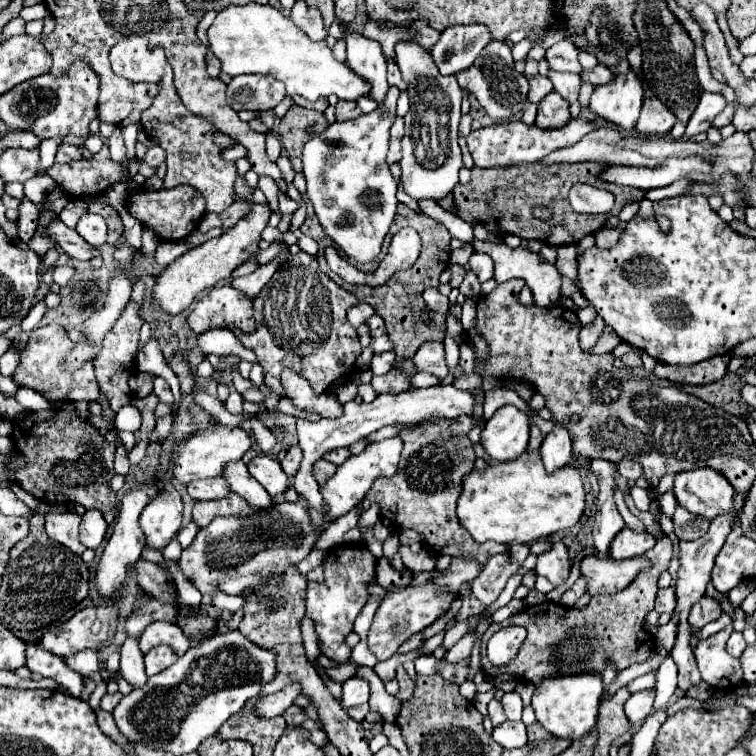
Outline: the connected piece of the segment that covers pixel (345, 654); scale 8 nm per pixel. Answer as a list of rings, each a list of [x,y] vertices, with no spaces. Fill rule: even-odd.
[[[364,543],[358,545],[340,545],[342,549],[330,551],[324,561],[324,581],[310,581],[306,589],[306,615],[316,623],[316,633],[320,637],[320,649],[326,657],[344,663],[350,657],[350,647],[344,643],[346,635],[352,631],[356,615],[362,611],[368,593],[366,583],[376,579],[376,559],[364,549]]]

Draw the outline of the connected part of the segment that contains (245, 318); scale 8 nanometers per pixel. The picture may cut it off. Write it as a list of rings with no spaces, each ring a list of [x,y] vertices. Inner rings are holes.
[[[232,285],[214,287],[210,293],[202,295],[194,309],[188,313],[188,327],[194,333],[204,333],[216,325],[238,325],[242,331],[254,329],[252,301],[240,295]]]

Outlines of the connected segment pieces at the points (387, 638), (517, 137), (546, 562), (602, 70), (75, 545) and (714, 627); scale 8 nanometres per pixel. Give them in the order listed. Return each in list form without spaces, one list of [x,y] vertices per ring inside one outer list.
[[[430,583],[422,585],[422,587],[408,587],[408,589],[400,591],[400,593],[386,595],[386,599],[380,603],[380,607],[378,607],[376,615],[374,615],[372,627],[368,631],[368,647],[370,647],[370,651],[380,661],[390,659],[410,635],[426,629],[434,619],[438,619],[444,611],[448,611],[452,599],[454,599],[454,593],[440,593]]]
[[[580,117],[572,119],[566,127],[554,131],[546,131],[536,125],[524,125],[522,121],[512,121],[512,123],[502,123],[502,125],[492,125],[492,127],[482,127],[478,131],[472,131],[468,135],[468,149],[470,155],[474,157],[476,167],[506,167],[516,163],[534,163],[560,147],[574,145],[592,129],[594,125],[586,123]]]
[[[556,541],[550,551],[538,555],[538,563],[534,571],[536,575],[546,577],[554,587],[564,585],[570,575],[570,559],[566,545],[562,541]]]
[[[596,65],[594,69],[584,69],[584,71],[582,71],[582,81],[592,83],[594,87],[598,87],[598,85],[610,83],[610,81],[612,81],[612,75],[614,75],[614,73],[612,73],[608,67]]]
[[[74,512],[46,513],[46,531],[60,545],[68,547],[76,555],[84,553],[84,545],[79,540],[81,517]]]
[[[723,613],[721,617],[713,622],[710,622],[706,624],[701,630],[700,630],[700,639],[705,639],[706,637],[709,637],[710,635],[717,633],[718,631],[724,629],[727,625],[729,625],[731,622],[731,617]]]

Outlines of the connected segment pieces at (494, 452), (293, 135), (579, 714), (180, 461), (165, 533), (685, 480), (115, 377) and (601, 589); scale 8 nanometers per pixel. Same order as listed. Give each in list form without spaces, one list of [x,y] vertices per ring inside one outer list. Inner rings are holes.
[[[514,405],[500,407],[482,429],[482,447],[486,453],[498,461],[508,463],[518,459],[528,445],[528,417]]]
[[[292,105],[290,111],[280,119],[278,125],[278,137],[288,151],[288,157],[292,161],[294,171],[302,171],[302,147],[304,143],[318,131],[322,131],[328,125],[324,113],[302,109],[298,105]]]
[[[572,675],[560,679],[544,679],[532,695],[532,707],[538,723],[546,731],[550,731],[558,739],[568,739],[574,743],[584,739],[590,733],[590,729],[596,725],[596,709],[602,691],[604,691],[604,683],[600,675]]]
[[[216,425],[210,429],[198,429],[194,431],[186,443],[176,451],[172,463],[174,463],[174,477],[180,483],[190,483],[194,479],[204,479],[204,477],[220,477],[224,467],[228,463],[238,463],[248,449],[252,449],[254,439],[248,431],[242,427],[224,427]]]
[[[166,485],[164,495],[150,501],[140,515],[140,529],[146,539],[146,549],[164,549],[170,543],[170,539],[176,537],[180,529],[180,521],[182,521],[182,499],[174,489],[174,485]]]
[[[708,467],[678,473],[672,491],[680,507],[708,521],[736,511],[732,485],[724,479],[724,475]]]
[[[138,279],[134,283],[134,291],[132,291],[132,299],[126,305],[124,313],[120,315],[120,319],[116,321],[114,329],[106,335],[104,339],[104,347],[100,351],[100,355],[94,361],[94,369],[96,369],[96,379],[100,385],[100,391],[108,397],[108,405],[110,409],[116,413],[120,407],[132,403],[132,391],[128,387],[128,377],[134,371],[134,355],[138,351],[138,343],[140,343],[140,325],[142,325],[142,317],[140,317],[140,307],[144,303],[144,295],[146,295],[146,285]]]
[[[588,555],[580,561],[580,575],[586,579],[588,593],[594,595],[610,595],[622,591],[636,579],[636,575],[648,571],[652,563],[642,557],[632,557],[626,561],[616,561],[610,557],[600,559],[598,555]]]

